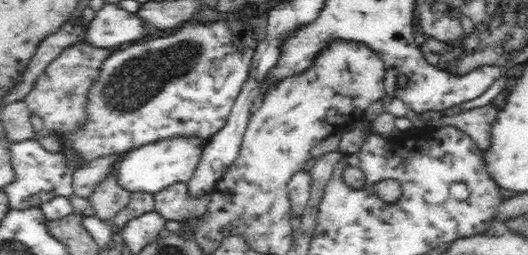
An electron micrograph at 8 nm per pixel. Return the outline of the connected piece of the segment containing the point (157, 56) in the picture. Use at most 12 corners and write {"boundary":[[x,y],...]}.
{"boundary":[[255,19],[113,53],[80,158],[210,140],[249,78]]}

